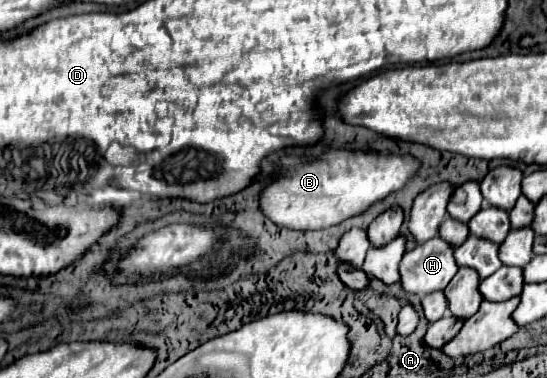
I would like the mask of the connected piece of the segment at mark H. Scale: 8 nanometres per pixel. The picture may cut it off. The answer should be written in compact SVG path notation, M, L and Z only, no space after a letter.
M436 236L424 244L418 244L414 250L406 252L400 264L404 290L416 294L444 290L458 272L454 248L456 246Z

